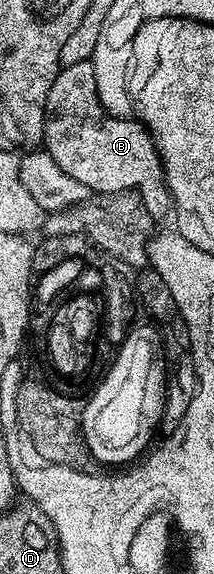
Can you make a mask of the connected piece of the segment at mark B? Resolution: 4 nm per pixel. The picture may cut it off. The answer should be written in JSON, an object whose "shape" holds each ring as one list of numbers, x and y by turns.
{"shape":[[91,61,81,64,69,64,62,67,53,80,53,88,49,88,45,100,45,128,43,129,43,146,47,154,61,164,64,172,69,172,73,180,81,180,85,188,89,188,99,196,114,196,123,190,135,190,145,200,145,208,149,208,149,216,162,220,173,210,171,193,163,175,163,162,155,151,155,142,147,133,147,127,134,117,114,118,103,111,101,100,97,96,97,80,93,76]]}

